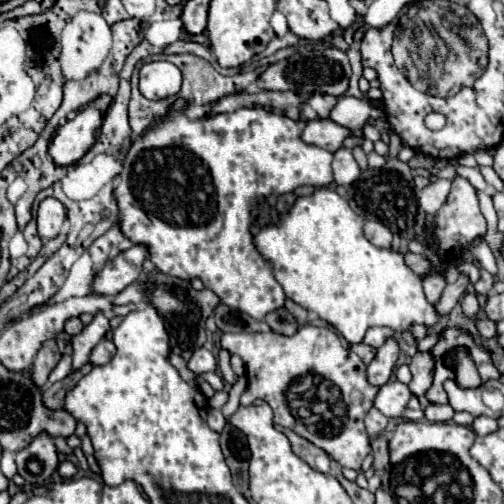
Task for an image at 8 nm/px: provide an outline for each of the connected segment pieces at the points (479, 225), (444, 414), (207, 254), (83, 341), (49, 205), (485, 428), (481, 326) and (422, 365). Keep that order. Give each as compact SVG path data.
M454 178L452 180L452 190L444 202L444 206L426 216L428 220L428 228L430 228L430 250L444 262L444 264L452 264L456 262L472 244L474 238L482 238L486 234L486 220L480 212L478 206L478 196L476 196L476 188L464 180L464 178Z
M430 404L426 410L424 410L424 416L428 422L450 422L452 416L454 416L454 408L444 404Z
M180 100L176 102L176 108L172 110L172 116L168 116L168 120L160 120L160 124L156 124L156 128L152 128L152 132L140 136L140 140L134 140L132 146L126 152L124 158L124 168L118 176L114 194L118 198L118 206L120 206L120 216L122 216L122 232L124 236L128 236L134 244L148 244L150 248L150 260L154 262L154 266L170 276L182 278L182 280L192 280L192 278L200 278L204 282L206 288L210 288L212 292L216 292L220 296L220 302L240 310L256 320L264 320L266 314L274 312L276 308L282 308L286 302L286 294L282 290L282 286L274 280L272 276L272 266L256 252L254 242L252 242L252 234L250 234L250 224L252 224L251 211L257 202L262 201L270 194L286 194L296 190L298 186L328 186L332 182L332 152L318 148L318 146L308 146L300 140L300 132L304 130L306 122L302 120L290 120L286 116L276 116L274 112L268 112L264 108L240 108L236 112L230 114L216 114L210 118L198 118L198 120L188 120L184 116L184 104L180 104Z
M96 314L94 320L78 336L72 338L72 370L80 370L88 362L88 352L106 336L106 332L110 332L108 318L104 314Z
M46 198L40 202L36 220L38 220L38 234L42 240L56 238L66 220L66 208L60 200Z
M478 416L474 420L474 432L478 436L486 436L486 434L492 434L498 430L498 422L496 418L488 418L488 416Z
M484 318L476 326L478 326L478 332L480 332L482 338L496 338L496 324L492 320Z
M418 352L410 360L410 370L412 370L412 382L408 384L410 392L414 396L426 394L426 390L432 384L432 376L434 376L434 356L432 356L432 352Z

